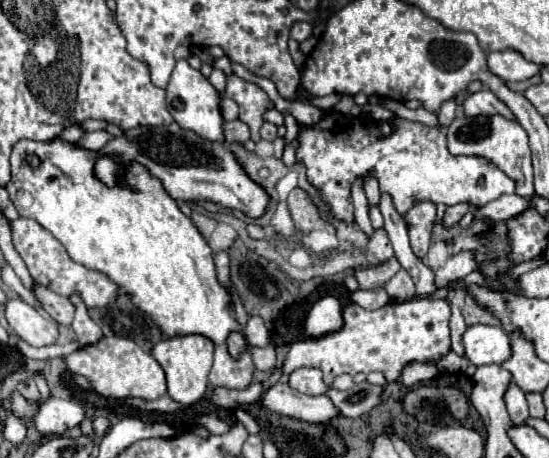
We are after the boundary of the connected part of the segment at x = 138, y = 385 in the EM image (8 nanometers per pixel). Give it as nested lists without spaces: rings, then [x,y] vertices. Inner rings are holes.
[[[103,337],[93,345],[85,345],[75,353],[67,355],[67,369],[73,375],[81,375],[91,383],[91,389],[109,399],[129,399],[139,397],[145,401],[155,401],[167,393],[165,375],[159,363],[143,351],[137,343],[123,337]]]

